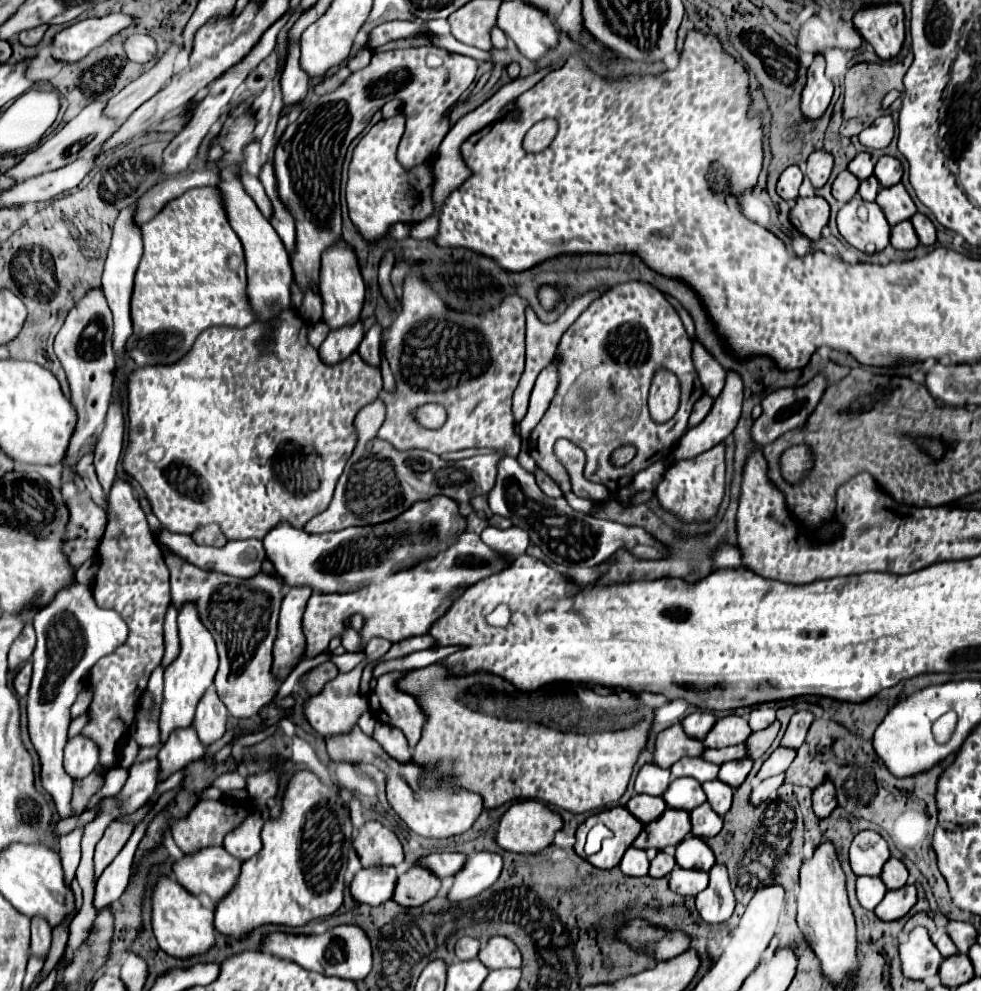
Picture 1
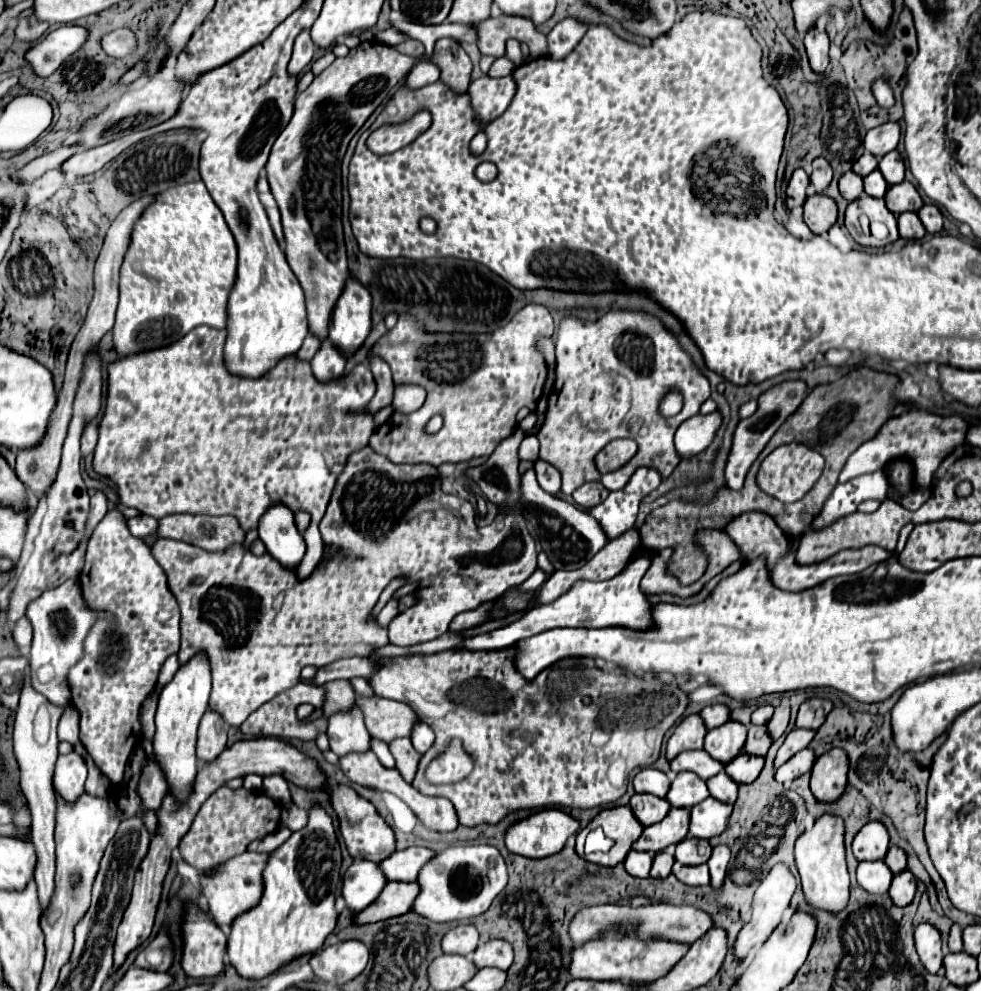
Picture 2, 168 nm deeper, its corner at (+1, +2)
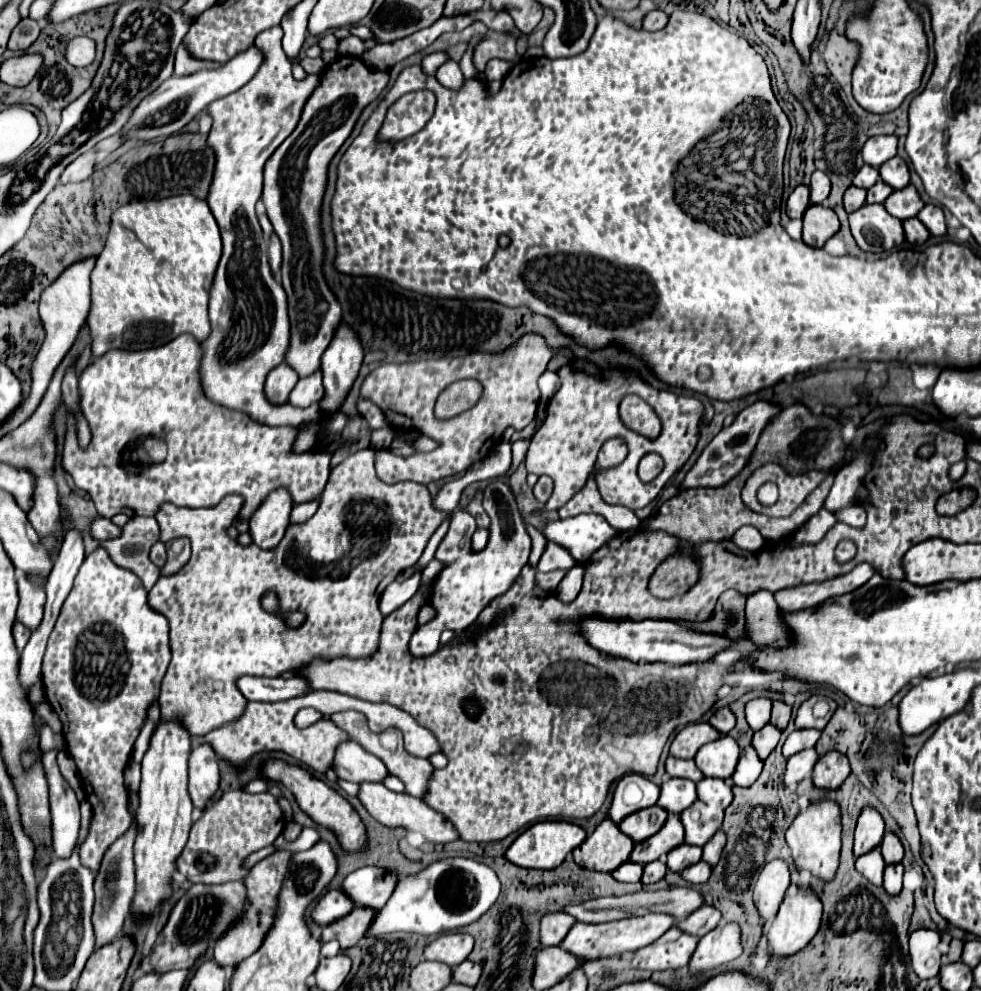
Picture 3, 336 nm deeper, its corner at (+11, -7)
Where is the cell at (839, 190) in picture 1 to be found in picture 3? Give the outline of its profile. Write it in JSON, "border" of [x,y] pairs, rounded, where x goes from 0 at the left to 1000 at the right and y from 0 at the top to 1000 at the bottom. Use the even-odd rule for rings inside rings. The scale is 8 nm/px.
{"border":[[[866,188],[866,190],[860,194],[860,212],[862,212],[864,216],[871,214],[871,212],[875,212],[881,204],[883,204],[883,192],[881,192],[881,190]]]}

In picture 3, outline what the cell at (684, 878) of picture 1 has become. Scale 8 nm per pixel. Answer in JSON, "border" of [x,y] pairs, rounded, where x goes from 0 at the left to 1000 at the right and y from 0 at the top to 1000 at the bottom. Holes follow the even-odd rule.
{"border":[[[712,870],[709,874],[703,874],[695,880],[695,886],[703,892],[718,892],[724,886],[724,874],[720,870]]]}

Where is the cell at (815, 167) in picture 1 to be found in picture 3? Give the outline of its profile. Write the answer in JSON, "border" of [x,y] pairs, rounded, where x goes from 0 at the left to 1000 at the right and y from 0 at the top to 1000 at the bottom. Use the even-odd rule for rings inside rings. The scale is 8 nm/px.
{"border":[[[832,172],[826,182],[826,202],[830,206],[836,206],[844,196],[846,196],[846,182],[840,174]]]}

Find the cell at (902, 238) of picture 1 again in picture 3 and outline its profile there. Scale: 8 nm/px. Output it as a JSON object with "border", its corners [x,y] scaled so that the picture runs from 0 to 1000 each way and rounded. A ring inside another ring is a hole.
{"border":[[[926,220],[922,224],[922,238],[924,238],[924,242],[928,246],[940,246],[940,244],[946,242],[948,236],[946,236],[944,228],[936,220]]]}

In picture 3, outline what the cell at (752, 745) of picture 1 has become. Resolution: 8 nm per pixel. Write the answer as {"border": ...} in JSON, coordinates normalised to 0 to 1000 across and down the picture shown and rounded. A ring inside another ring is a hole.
{"border":[[[789,708],[789,712],[787,712],[787,725],[785,725],[787,733],[791,733],[793,737],[799,737],[801,731],[803,731],[803,727],[805,727],[805,720],[807,720],[807,714],[803,710]]]}

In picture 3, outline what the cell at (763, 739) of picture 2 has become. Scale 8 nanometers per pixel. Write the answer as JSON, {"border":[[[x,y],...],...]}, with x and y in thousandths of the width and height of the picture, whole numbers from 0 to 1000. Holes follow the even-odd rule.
{"border":[[[781,731],[777,737],[769,739],[769,743],[767,743],[767,755],[771,757],[771,761],[773,761],[775,767],[781,767],[783,761],[791,755],[793,747],[795,747],[795,737],[791,737],[787,731]]]}

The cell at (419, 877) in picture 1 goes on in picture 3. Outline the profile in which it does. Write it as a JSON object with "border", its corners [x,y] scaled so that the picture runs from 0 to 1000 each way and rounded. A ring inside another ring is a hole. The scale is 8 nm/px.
{"border":[[[373,914],[361,916],[355,924],[347,926],[340,932],[336,932],[328,940],[328,951],[345,949],[349,959],[359,957],[359,955],[363,955],[375,942],[375,936],[379,934],[381,926],[383,926],[383,918],[381,916],[373,916]]]}

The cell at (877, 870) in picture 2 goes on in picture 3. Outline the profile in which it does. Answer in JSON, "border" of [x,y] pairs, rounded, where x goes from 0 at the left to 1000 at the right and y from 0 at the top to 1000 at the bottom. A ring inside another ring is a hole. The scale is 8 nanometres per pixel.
{"border":[[[889,858],[873,868],[873,878],[877,884],[881,884],[887,892],[899,894],[899,880],[901,880],[901,866],[897,858]]]}

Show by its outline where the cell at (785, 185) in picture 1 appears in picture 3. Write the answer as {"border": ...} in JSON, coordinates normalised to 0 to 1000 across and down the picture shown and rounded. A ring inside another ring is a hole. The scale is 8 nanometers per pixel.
{"border":[[[813,186],[801,202],[801,216],[805,220],[818,220],[822,210],[824,210],[824,188]]]}

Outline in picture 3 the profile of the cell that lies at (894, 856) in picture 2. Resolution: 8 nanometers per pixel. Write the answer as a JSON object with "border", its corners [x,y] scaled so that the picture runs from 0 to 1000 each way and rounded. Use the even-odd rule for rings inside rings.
{"border":[[[903,840],[899,852],[897,852],[897,858],[899,858],[899,864],[901,864],[901,870],[903,872],[915,872],[919,870],[919,864],[922,864],[922,856],[915,848],[913,842],[907,842]]]}

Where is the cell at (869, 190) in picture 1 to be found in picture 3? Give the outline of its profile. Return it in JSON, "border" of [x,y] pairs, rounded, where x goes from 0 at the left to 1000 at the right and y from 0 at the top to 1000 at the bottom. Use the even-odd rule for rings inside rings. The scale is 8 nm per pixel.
{"border":[[[897,182],[897,184],[893,184],[889,190],[885,190],[883,204],[885,204],[885,206],[891,206],[891,204],[901,204],[907,196],[909,196],[909,190]]]}

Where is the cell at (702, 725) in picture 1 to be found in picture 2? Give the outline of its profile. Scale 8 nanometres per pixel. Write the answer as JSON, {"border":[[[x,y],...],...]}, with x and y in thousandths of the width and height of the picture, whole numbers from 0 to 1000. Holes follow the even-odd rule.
{"border":[[[724,711],[724,713],[718,713],[714,721],[716,721],[720,734],[728,736],[728,734],[734,734],[736,730],[740,730],[744,726],[744,713],[740,713],[740,711]]]}

